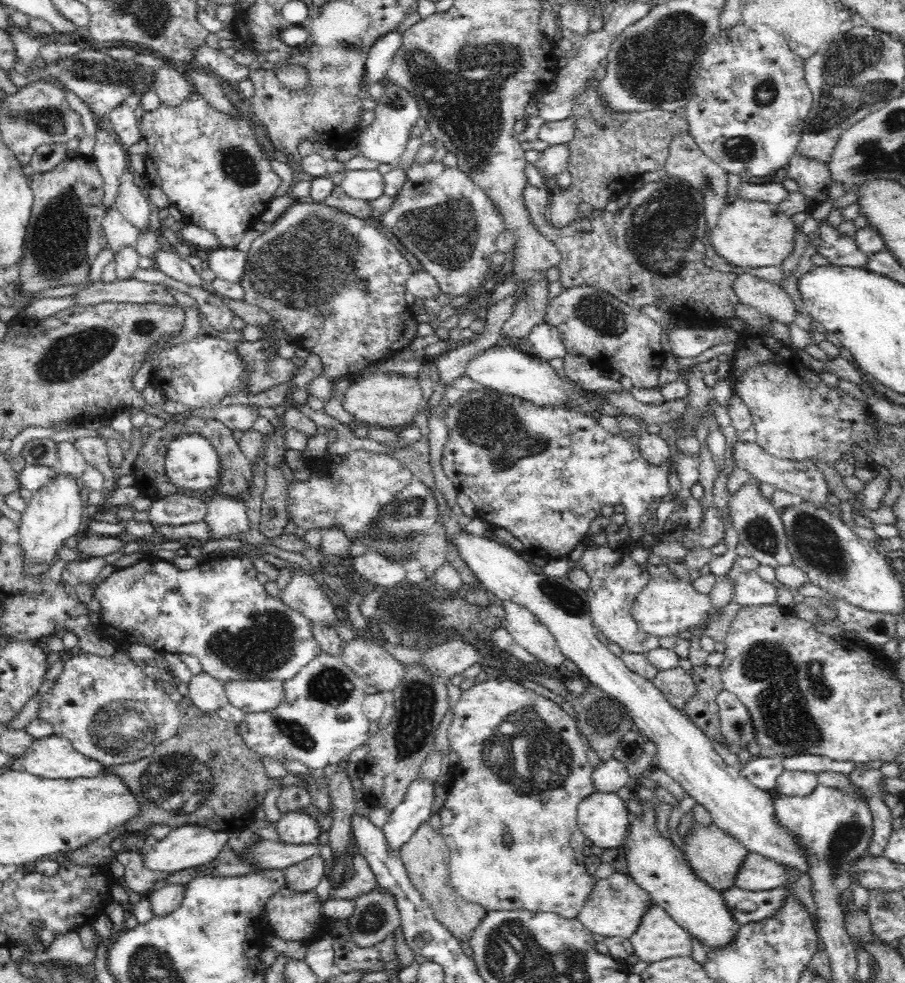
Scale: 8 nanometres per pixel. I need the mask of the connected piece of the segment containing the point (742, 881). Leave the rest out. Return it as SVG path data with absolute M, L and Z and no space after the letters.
M748 851L745 861L738 869L735 886L742 890L756 892L780 887L784 881L783 865Z

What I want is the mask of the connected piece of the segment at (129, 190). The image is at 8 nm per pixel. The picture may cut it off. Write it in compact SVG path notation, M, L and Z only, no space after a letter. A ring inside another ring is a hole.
M126 164L121 174L121 186L117 192L117 209L135 228L138 234L142 229L150 229L150 204L136 185L137 173Z

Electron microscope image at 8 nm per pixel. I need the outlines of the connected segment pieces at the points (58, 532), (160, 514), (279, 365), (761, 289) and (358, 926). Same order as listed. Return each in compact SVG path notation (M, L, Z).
M58 473L53 484L35 491L27 502L26 510L21 516L19 547L28 564L50 564L56 560L56 550L64 547L66 538L78 536L84 516L82 503L83 482L66 473Z
M173 494L152 502L148 524L180 526L202 522L207 512L207 500L194 495Z
M265 339L242 341L237 350L245 358L248 367L248 381L252 381L252 392L258 394L276 384L292 382L294 364L277 354L278 344Z
M744 272L737 275L733 287L740 303L752 306L782 324L794 323L799 313L792 297L778 283Z
M379 887L356 897L353 907L348 920L350 937L362 948L383 941L401 925L395 896Z

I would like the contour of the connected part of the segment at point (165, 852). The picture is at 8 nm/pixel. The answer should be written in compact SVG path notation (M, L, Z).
M188 823L186 826L177 826L163 840L143 850L143 866L153 872L172 873L186 868L194 868L208 864L225 848L230 834L217 832L206 827Z

